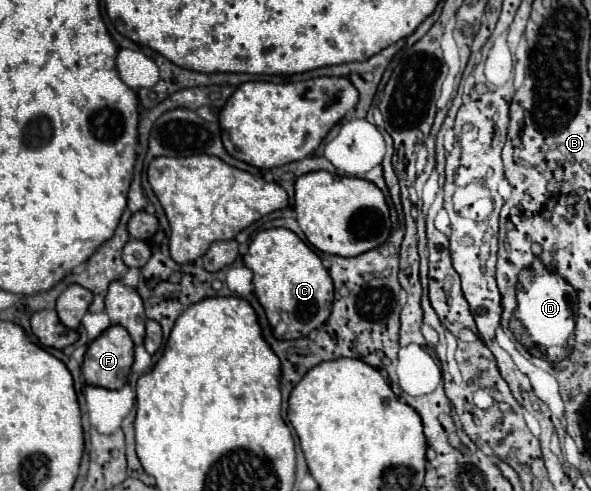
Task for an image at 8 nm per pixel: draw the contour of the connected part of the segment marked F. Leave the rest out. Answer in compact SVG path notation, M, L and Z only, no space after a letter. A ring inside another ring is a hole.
M109 326L89 344L83 360L83 376L89 386L119 390L127 384L133 364L133 340L123 326Z

